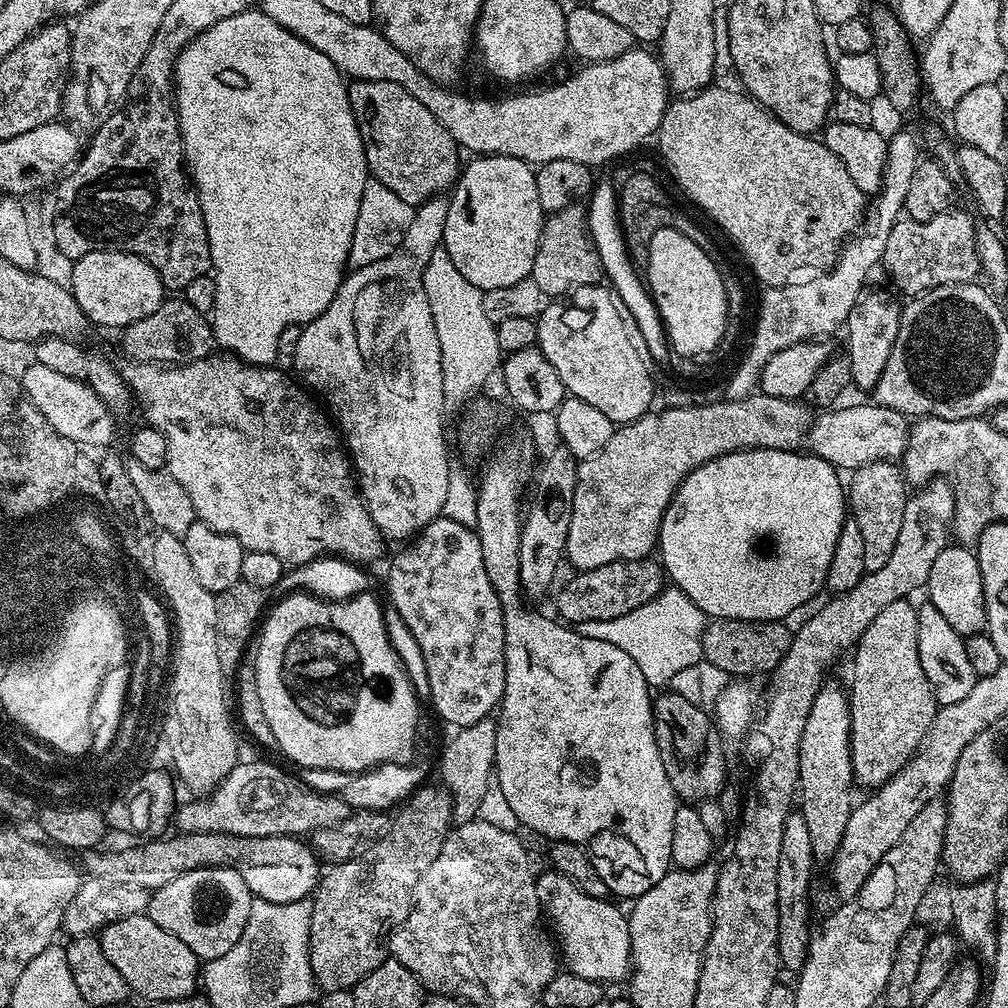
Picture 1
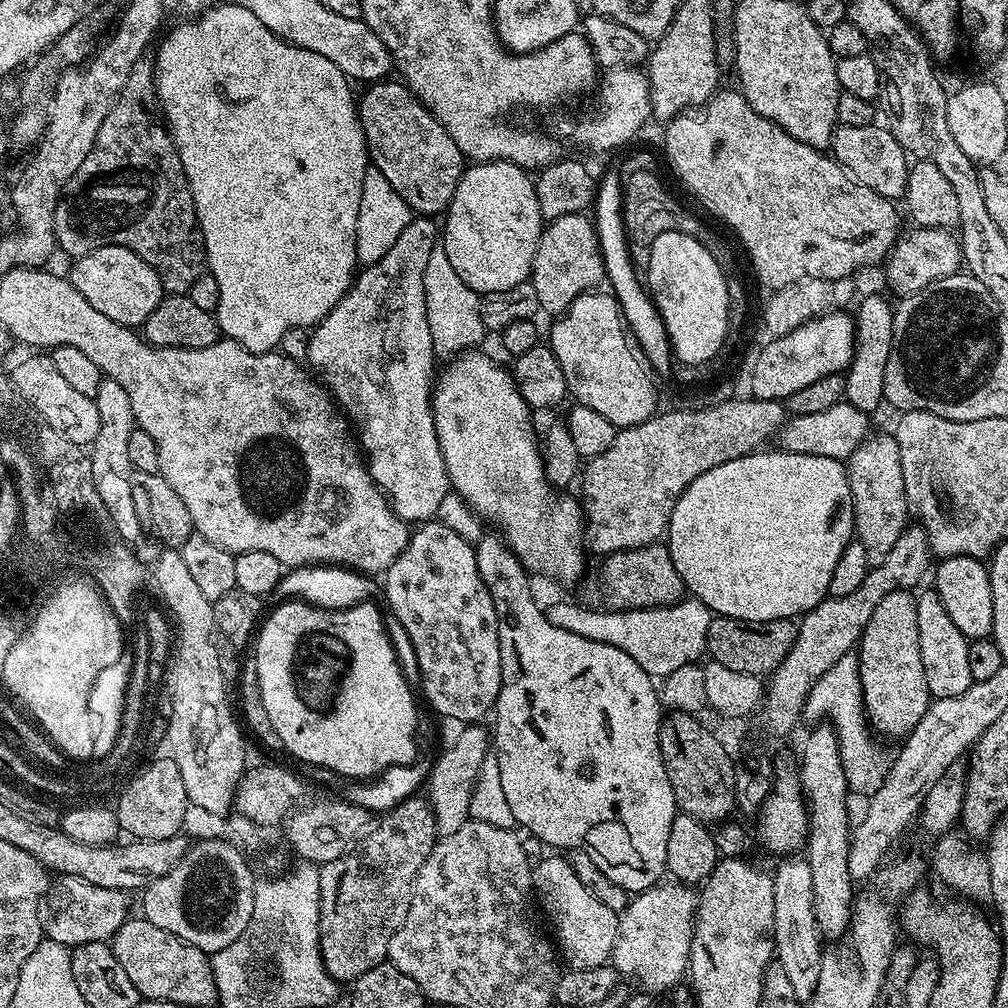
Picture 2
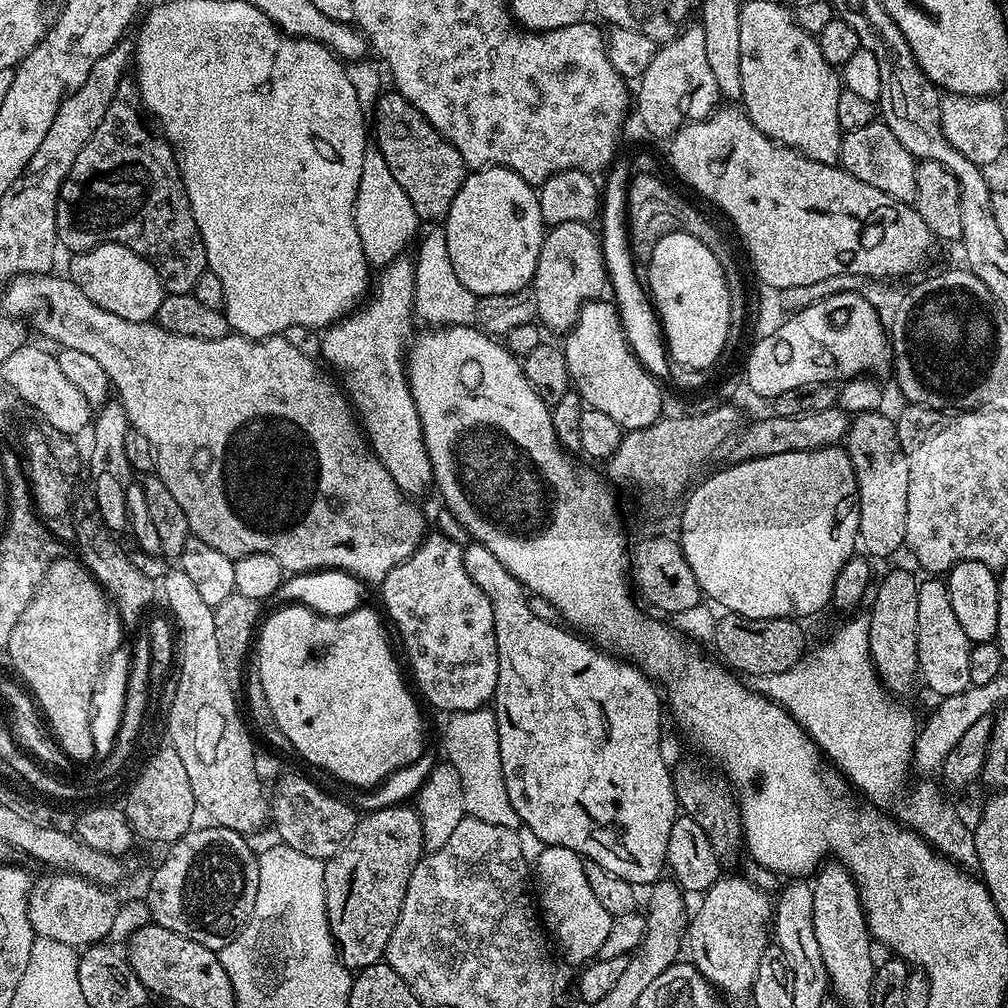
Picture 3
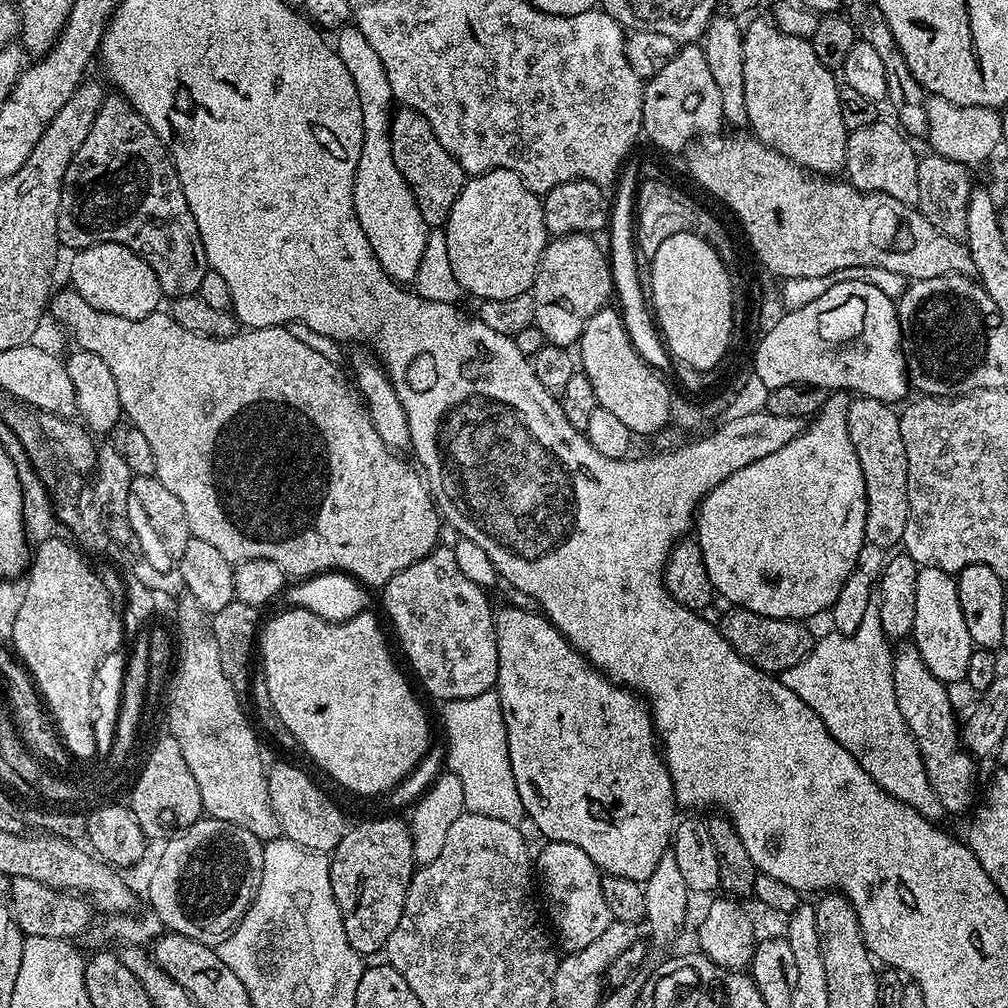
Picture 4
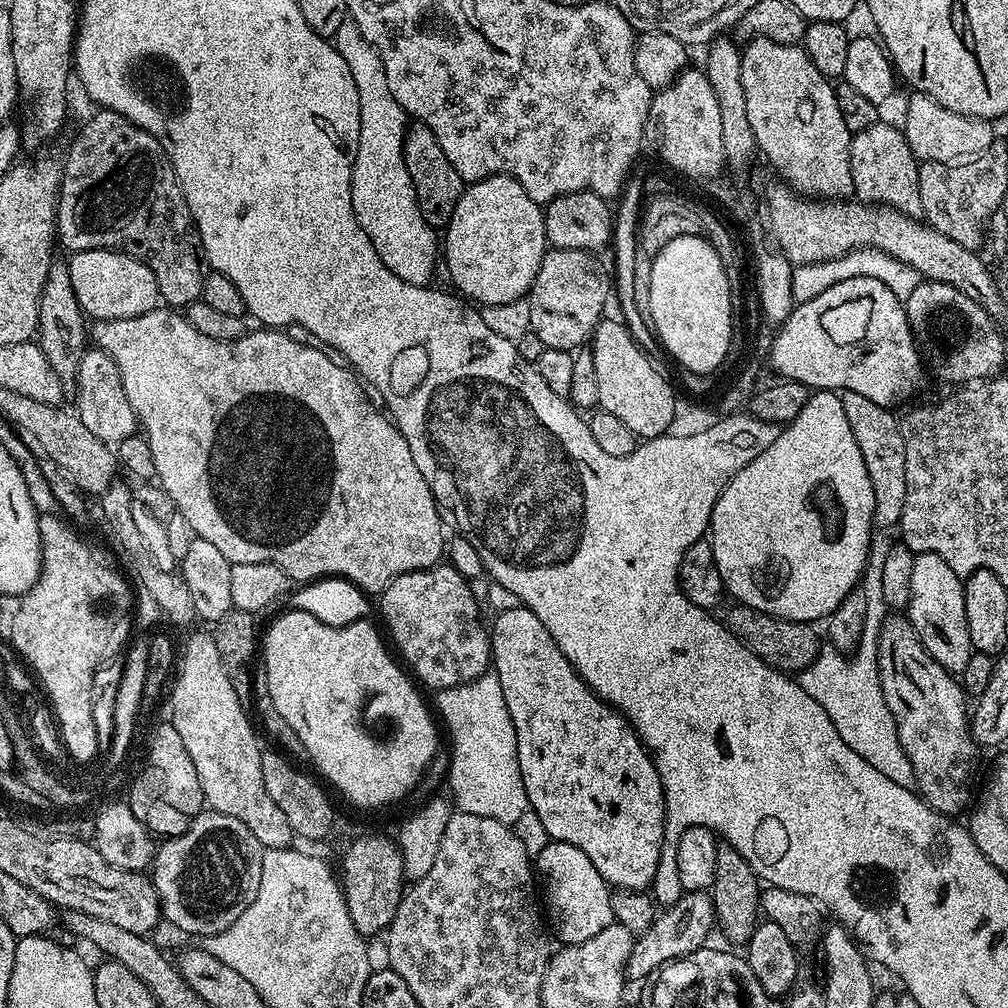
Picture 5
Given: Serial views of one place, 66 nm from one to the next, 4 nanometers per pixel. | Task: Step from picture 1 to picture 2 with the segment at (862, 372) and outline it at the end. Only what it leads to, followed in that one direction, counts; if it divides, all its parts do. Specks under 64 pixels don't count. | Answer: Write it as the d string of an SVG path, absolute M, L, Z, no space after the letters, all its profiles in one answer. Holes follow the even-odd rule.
M874 294L866 297L854 311L856 344L855 354L844 374L845 401L869 414L884 402L885 370L893 342L893 307Z

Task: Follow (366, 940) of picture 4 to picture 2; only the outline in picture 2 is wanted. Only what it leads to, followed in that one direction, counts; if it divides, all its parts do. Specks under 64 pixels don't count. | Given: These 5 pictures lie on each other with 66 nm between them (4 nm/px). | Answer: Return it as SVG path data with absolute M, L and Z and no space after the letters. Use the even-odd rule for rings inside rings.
M415 794L385 811L375 821L371 831L343 856L334 858L334 862L319 865L320 953L326 970L337 982L356 980L366 974L366 970L374 970L374 966L388 960L390 938L394 938L398 926L406 922L406 910L410 910L414 878L418 870L422 870L422 862L430 858L430 850L434 850L437 839L432 807L428 805L427 799Z

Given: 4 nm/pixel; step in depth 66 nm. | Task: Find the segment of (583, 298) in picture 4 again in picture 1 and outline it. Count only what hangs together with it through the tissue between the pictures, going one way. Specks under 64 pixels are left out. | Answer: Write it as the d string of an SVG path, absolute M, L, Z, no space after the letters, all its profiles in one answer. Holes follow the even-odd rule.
M583 203L566 206L566 210L547 213L538 242L538 254L534 254L530 278L538 282L538 290L542 290L548 298L563 297L584 284L601 283L599 254L592 244L588 230L588 210Z

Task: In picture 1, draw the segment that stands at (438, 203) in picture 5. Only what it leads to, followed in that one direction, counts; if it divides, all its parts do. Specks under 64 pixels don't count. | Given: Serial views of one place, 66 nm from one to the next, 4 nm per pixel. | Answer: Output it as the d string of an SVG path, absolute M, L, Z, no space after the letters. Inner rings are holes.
M352 80L348 84L350 110L354 110L356 125L362 138L371 179L390 186L402 202L413 206L447 193L462 171L461 149L456 139L398 82Z

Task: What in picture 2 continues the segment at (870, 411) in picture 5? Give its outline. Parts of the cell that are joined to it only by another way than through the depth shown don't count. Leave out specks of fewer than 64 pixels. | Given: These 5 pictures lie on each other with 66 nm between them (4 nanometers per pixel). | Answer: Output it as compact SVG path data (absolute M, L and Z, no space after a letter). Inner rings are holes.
M868 435L854 450L854 454L848 457L846 467L852 495L855 539L866 546L869 561L880 564L882 558L886 558L886 554L894 550L894 542L898 542L898 538L910 524L908 495L902 478L902 454L895 435Z

